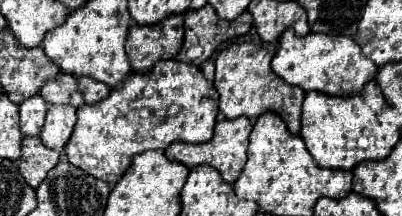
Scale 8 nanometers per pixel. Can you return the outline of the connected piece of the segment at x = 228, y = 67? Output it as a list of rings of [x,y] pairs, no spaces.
[[[234,43],[218,53],[216,57],[216,79],[214,87],[220,95],[218,107],[226,115],[226,119],[236,117],[248,117],[256,119],[266,111],[272,111],[288,123],[288,131],[292,135],[300,133],[300,113],[302,113],[302,101],[306,93],[300,87],[292,87],[284,83],[274,71],[272,71],[272,57],[274,51],[268,45],[254,45],[254,43]]]

